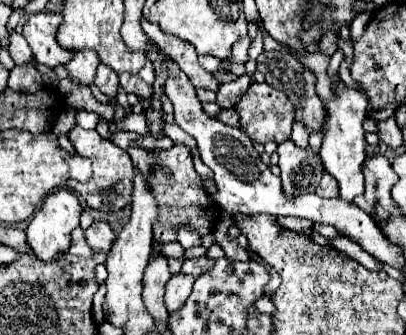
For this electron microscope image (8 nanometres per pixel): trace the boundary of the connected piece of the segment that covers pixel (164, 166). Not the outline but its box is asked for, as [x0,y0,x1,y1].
[129,144,217,254]

